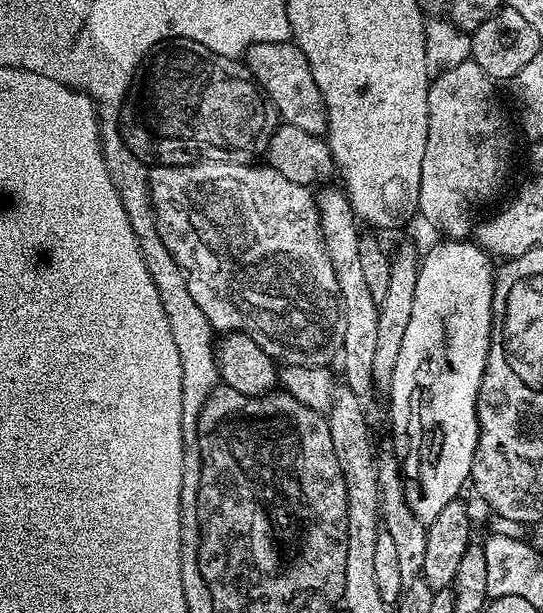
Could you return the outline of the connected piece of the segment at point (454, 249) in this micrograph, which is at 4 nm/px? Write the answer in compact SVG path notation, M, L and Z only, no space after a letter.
M440 239L440 244L432 246L422 257L417 274L417 290L413 290L413 314L409 317L409 326L405 330L401 351L397 354L397 366L393 366L393 378L389 395L391 395L391 436L395 439L393 451L395 459L401 465L403 473L403 489L405 498L413 510L413 514L422 524L429 525L449 502L453 502L460 495L459 491L471 478L473 466L473 454L477 450L477 438L479 437L479 423L477 422L477 394L481 386L481 378L485 374L485 362L491 345L491 323L493 322L493 290L495 289L496 265L492 257L470 239L452 240Z

